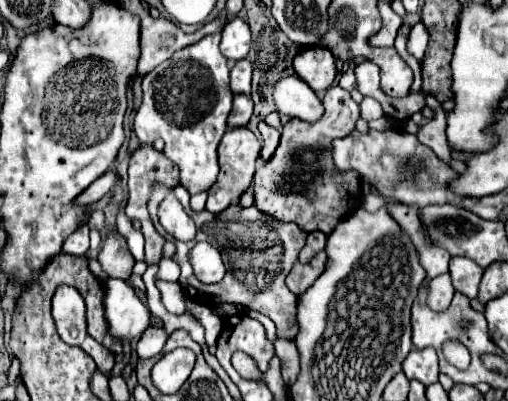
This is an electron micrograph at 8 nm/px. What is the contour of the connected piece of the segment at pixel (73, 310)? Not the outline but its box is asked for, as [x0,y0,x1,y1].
[51,285,115,377]

